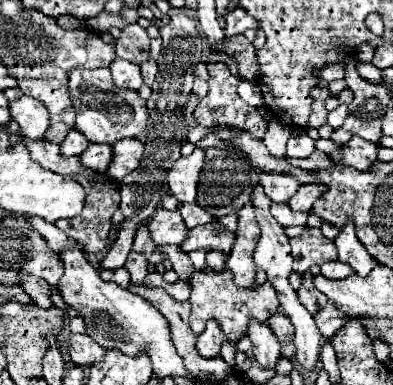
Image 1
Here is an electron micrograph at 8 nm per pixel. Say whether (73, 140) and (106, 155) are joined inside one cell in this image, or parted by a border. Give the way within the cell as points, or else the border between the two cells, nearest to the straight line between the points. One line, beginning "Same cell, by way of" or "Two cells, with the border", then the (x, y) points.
Two cells, with the border (79, 156), (80, 154), (82, 154), (82, 152), (84, 152), (84, 150), (86, 150), (86, 148), (89, 146), (89, 143)

